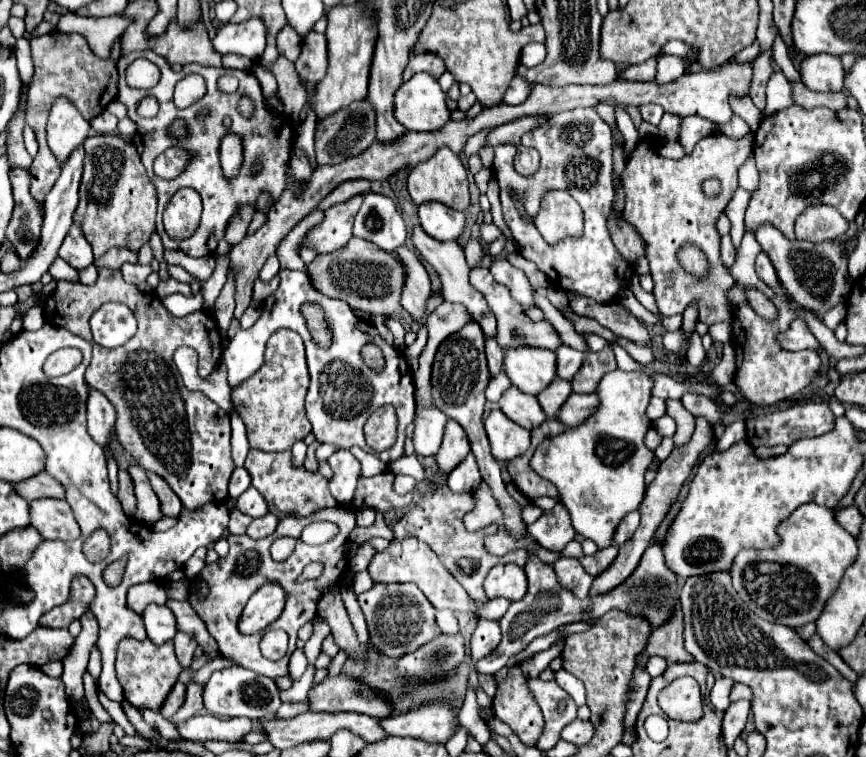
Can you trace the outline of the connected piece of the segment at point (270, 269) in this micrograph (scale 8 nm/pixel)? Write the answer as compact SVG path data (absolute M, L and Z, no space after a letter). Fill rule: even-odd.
M271 254L271 256L267 258L267 262L265 262L265 266L263 266L261 272L259 272L259 280L269 282L277 272L279 272L279 260L277 260L275 254Z

